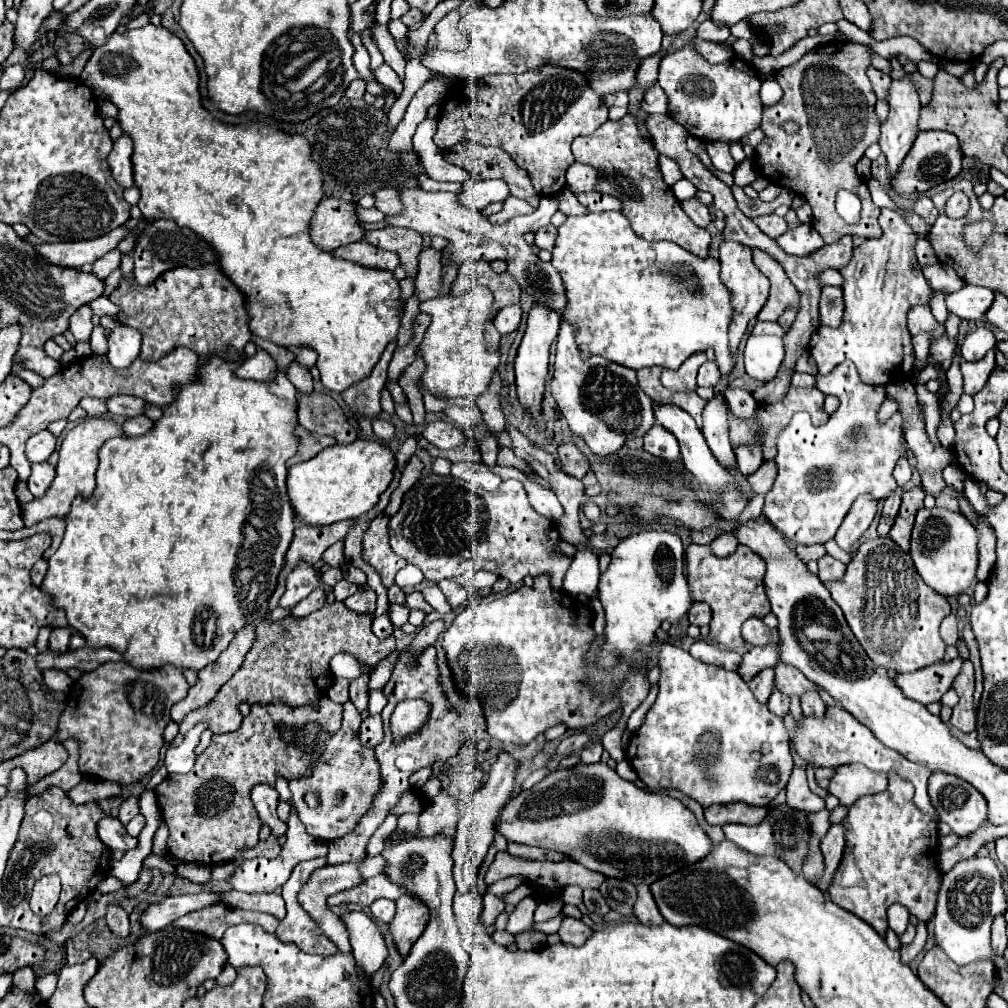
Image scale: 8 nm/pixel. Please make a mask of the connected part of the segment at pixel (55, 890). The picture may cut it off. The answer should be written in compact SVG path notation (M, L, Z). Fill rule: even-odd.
M46 876L40 878L34 884L32 898L30 898L30 908L34 914L50 914L58 902L60 896L60 880L58 876Z

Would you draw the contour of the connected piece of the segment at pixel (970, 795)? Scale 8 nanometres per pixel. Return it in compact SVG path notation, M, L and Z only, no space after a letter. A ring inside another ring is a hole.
M932 772L928 796L940 822L946 822L958 836L974 832L986 820L986 800L976 788L970 788L966 780L944 772Z

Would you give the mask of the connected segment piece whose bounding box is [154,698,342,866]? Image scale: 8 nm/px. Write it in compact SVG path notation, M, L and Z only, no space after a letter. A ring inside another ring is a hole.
M322 698L320 710L308 710L308 706L294 710L278 704L256 704L238 730L212 736L208 748L196 758L196 764L188 774L170 774L158 784L154 792L162 818L170 830L168 852L184 862L210 866L236 858L236 852L242 848L254 848L258 844L262 820L258 820L250 792L256 784L274 786L276 774L286 780L310 776L316 754L306 746L286 742L280 727L300 730L310 722L318 722L326 732L334 734L342 724L342 704L336 704L330 698Z

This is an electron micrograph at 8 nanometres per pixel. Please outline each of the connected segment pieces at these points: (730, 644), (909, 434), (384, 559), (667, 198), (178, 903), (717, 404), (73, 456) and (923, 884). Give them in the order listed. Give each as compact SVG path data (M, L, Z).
M690 544L686 550L686 578L692 588L694 602L706 602L712 608L710 640L726 648L740 648L744 644L740 626L744 620L756 616L764 618L770 612L770 602L762 586L764 562L750 548L738 546L738 550L728 558L718 558L712 554L710 546Z
M902 382L902 384L888 384L886 388L886 396L892 396L898 400L900 404L900 414L904 416L904 434L906 434L906 442L908 442L908 448L910 452L914 454L916 458L916 468L918 468L918 474L922 478L922 486L928 494L938 494L942 492L942 488L946 486L944 484L944 478L942 478L942 470L952 462L952 452L948 448L942 448L942 446L934 446L930 442L930 438L926 436L926 430L924 430L924 416L918 408L918 402L916 402L916 392L914 392L914 384L912 382Z
M378 516L372 520L364 534L364 560L378 570L384 586L394 582L394 576L400 568L406 566L406 560L396 556L388 544L388 518Z
M632 114L618 122L602 124L590 136L580 136L572 144L572 152L576 162L588 164L598 172L596 192L616 196L622 202L622 212L638 236L646 240L670 240L696 256L708 256L708 230L698 228L682 212L672 188L662 180L662 172L658 168L658 150L640 136Z
M200 892L200 894L184 894L184 896L170 896L160 904L150 906L144 914L142 914L142 924L148 932L156 932L168 924L172 924L172 920L186 916L190 912L198 912L202 908L208 906L216 906L222 904L220 894L216 892Z
M717 393L706 404L702 412L702 432L704 438L716 456L716 460L724 468L732 468L736 464L734 448L730 444L729 426L728 426L729 407L722 393Z
M86 418L78 426L74 426L62 442L60 460L58 460L58 466L56 466L56 478L52 482L52 488L46 492L46 496L42 496L38 500L32 500L32 502L22 506L24 526L34 526L40 520L46 520L46 518L52 518L52 516L66 516L72 508L72 502L78 496L90 498L94 488L96 488L94 474L96 474L96 468L98 468L98 450L102 448L102 444L108 438L114 438L114 436L126 436L126 432L122 430L122 426L118 426L112 420Z
M888 776L888 788L882 794L862 796L852 806L848 806L846 820L842 822L846 828L846 846L844 856L834 872L828 894L834 904L856 914L860 920L870 924L880 936L886 936L888 922L886 910L890 904L902 904L908 908L912 916L920 922L928 922L934 916L936 892L940 884L940 868L938 868L938 824L930 820L916 804L914 804L914 788L910 788L908 780L898 780L898 776Z

